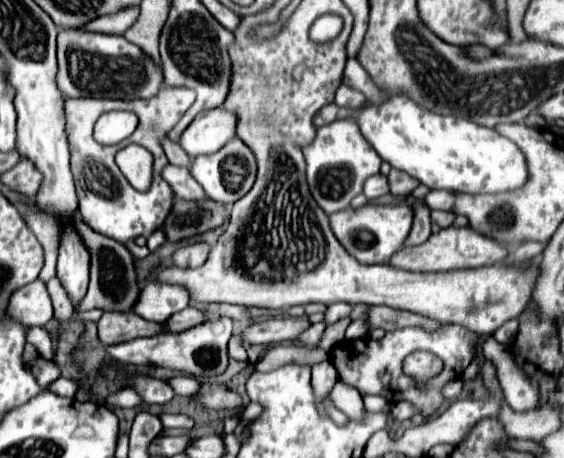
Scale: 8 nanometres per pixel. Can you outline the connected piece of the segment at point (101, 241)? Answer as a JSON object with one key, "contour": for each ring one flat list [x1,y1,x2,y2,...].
{"contour":[[75,215,75,227,79,229,89,253,91,253,91,289,89,289,89,301,81,301,75,313,83,313,89,309,105,309,105,311,131,311,133,303,139,297,139,285,137,285,137,273,133,255,125,249,123,243,117,243,109,237,97,235,93,229,89,229,79,215]]}

